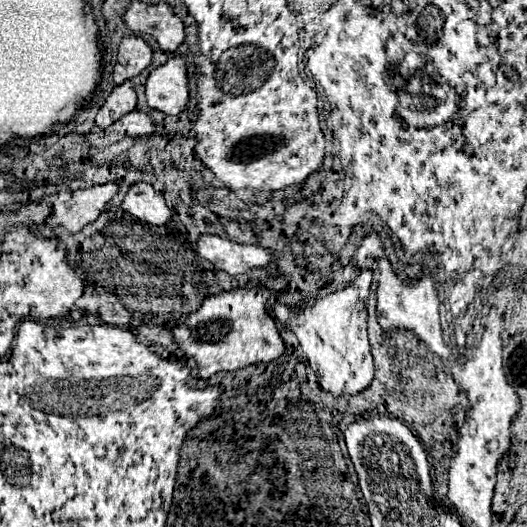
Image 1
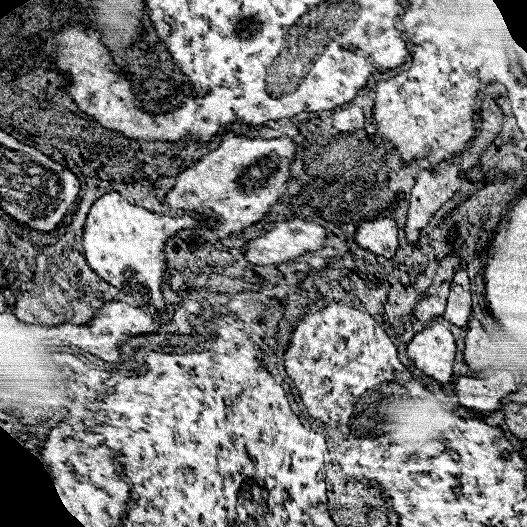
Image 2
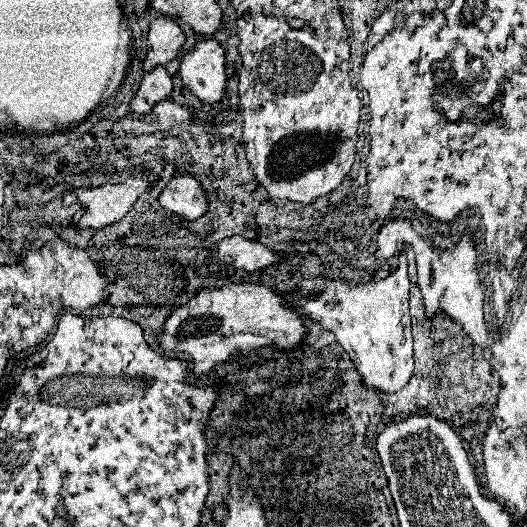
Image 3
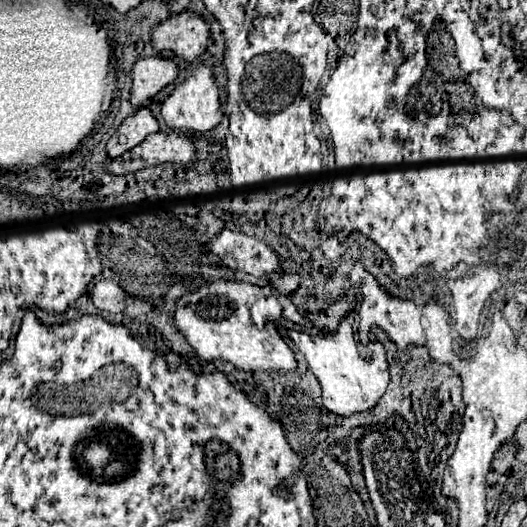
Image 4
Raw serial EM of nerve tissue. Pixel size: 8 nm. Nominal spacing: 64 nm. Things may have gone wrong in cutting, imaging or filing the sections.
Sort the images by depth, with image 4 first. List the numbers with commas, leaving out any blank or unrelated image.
4, 2, 1, 3

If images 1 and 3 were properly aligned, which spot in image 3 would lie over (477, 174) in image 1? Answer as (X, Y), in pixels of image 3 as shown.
(516, 148)

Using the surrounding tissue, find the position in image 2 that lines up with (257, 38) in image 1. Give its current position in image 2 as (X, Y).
(385, 437)

